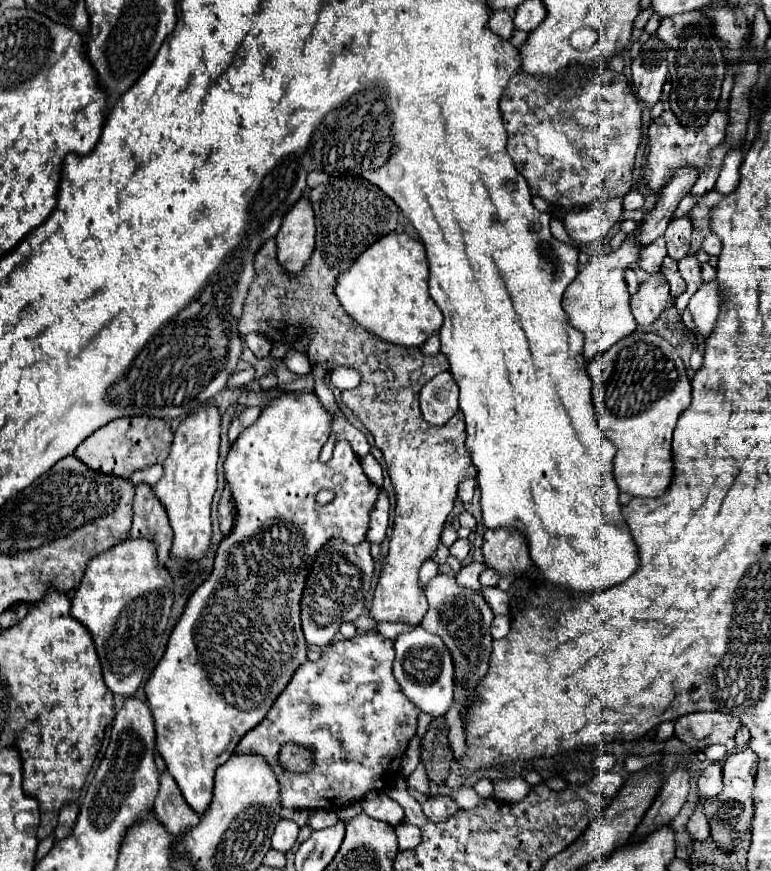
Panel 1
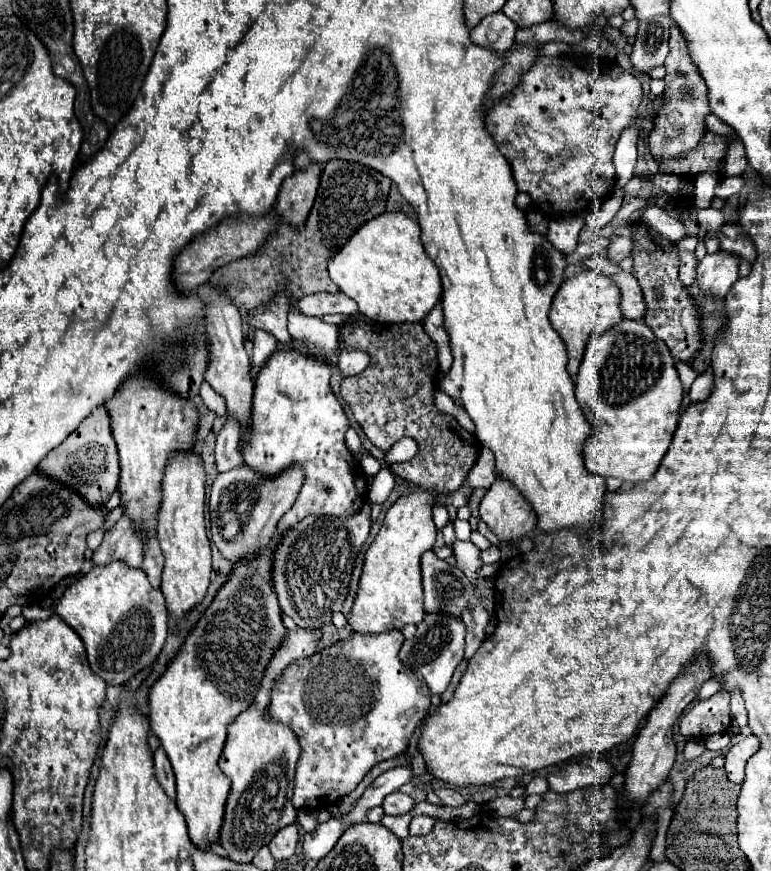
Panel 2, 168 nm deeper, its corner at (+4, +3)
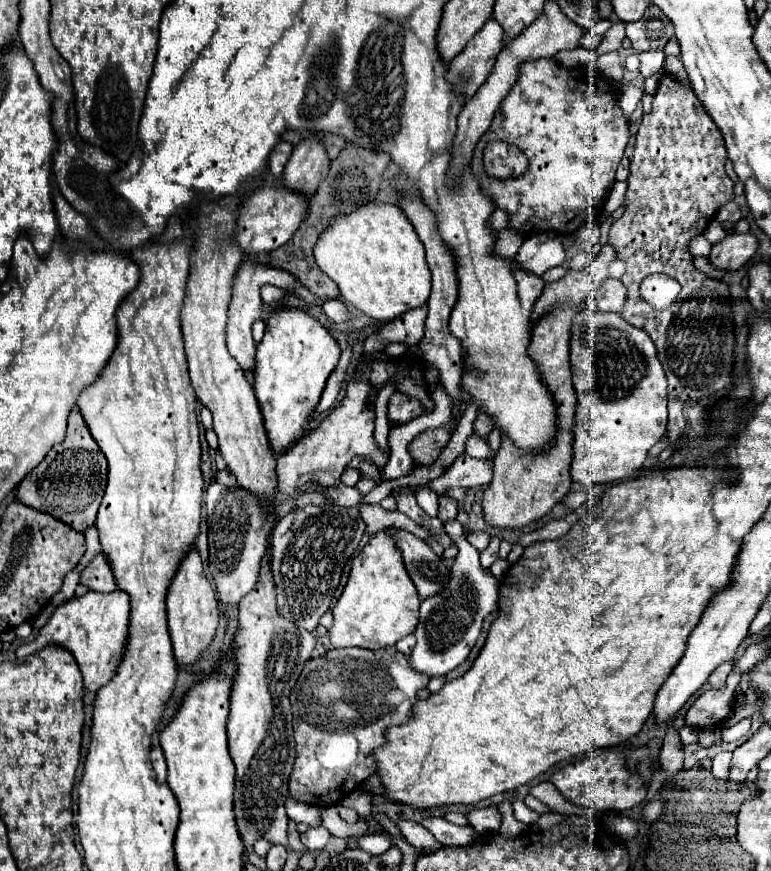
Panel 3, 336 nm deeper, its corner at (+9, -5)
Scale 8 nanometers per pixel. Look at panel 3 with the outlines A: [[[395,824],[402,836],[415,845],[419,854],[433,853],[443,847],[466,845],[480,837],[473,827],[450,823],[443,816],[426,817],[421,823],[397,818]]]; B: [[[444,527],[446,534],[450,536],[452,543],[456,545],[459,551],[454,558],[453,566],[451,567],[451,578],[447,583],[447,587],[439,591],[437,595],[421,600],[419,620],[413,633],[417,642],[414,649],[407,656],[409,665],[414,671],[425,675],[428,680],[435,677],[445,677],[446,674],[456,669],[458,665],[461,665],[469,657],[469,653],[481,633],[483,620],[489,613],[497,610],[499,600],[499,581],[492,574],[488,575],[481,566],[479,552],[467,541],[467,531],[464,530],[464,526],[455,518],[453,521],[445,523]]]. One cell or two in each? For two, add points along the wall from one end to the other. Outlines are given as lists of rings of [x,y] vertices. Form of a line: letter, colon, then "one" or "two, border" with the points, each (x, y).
A: two, border (420, 824), (432, 835), (444, 846)
B: one

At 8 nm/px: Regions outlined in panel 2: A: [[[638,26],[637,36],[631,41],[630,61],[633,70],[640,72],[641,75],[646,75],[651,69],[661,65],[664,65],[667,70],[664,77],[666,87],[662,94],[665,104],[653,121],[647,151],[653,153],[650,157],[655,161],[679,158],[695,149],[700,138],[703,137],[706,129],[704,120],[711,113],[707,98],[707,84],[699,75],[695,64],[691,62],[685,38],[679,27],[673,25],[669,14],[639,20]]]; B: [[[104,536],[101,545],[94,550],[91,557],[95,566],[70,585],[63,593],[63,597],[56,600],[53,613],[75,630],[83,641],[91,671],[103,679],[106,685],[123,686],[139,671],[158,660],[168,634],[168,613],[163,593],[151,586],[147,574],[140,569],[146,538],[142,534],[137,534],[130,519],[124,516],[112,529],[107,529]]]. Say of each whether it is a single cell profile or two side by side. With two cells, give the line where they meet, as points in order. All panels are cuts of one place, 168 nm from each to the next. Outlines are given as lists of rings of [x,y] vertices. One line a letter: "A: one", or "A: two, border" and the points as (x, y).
A: two, border (673, 25), (669, 29), (668, 50), (664, 58), (664, 64)
B: two, border (95, 566), (105, 565), (111, 561), (119, 561), (129, 567), (139, 568)

